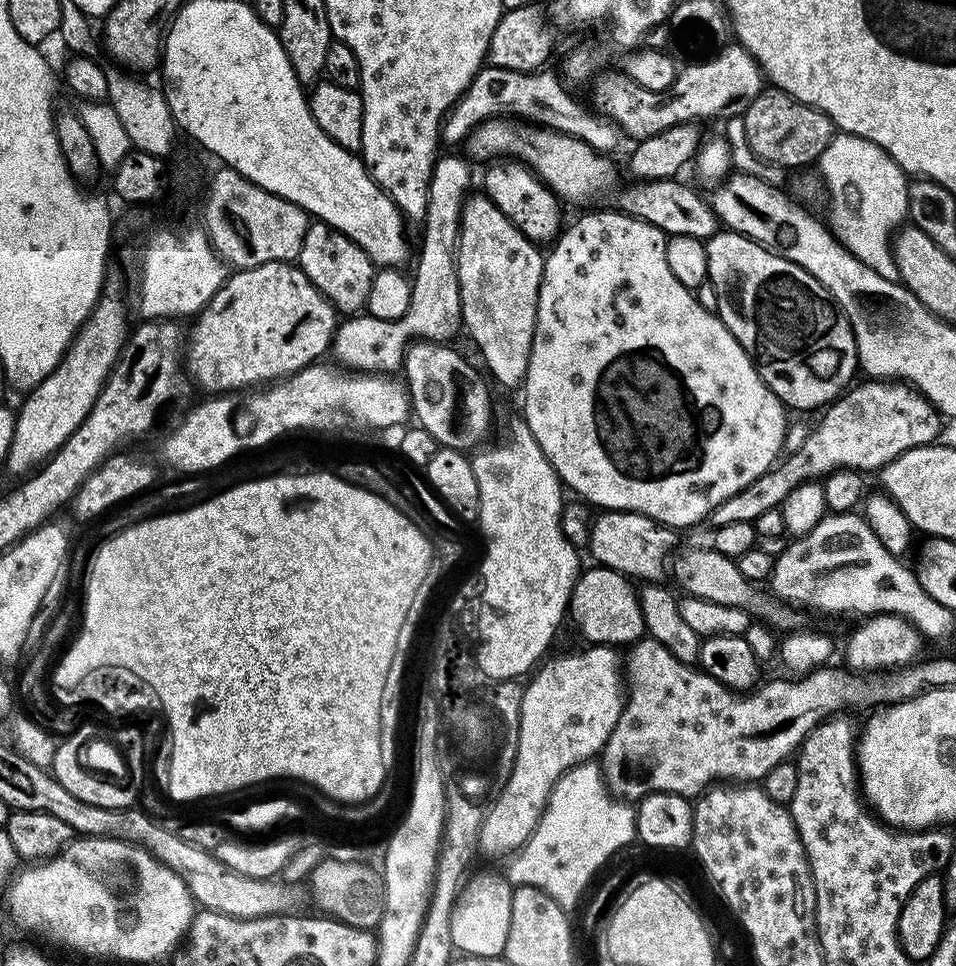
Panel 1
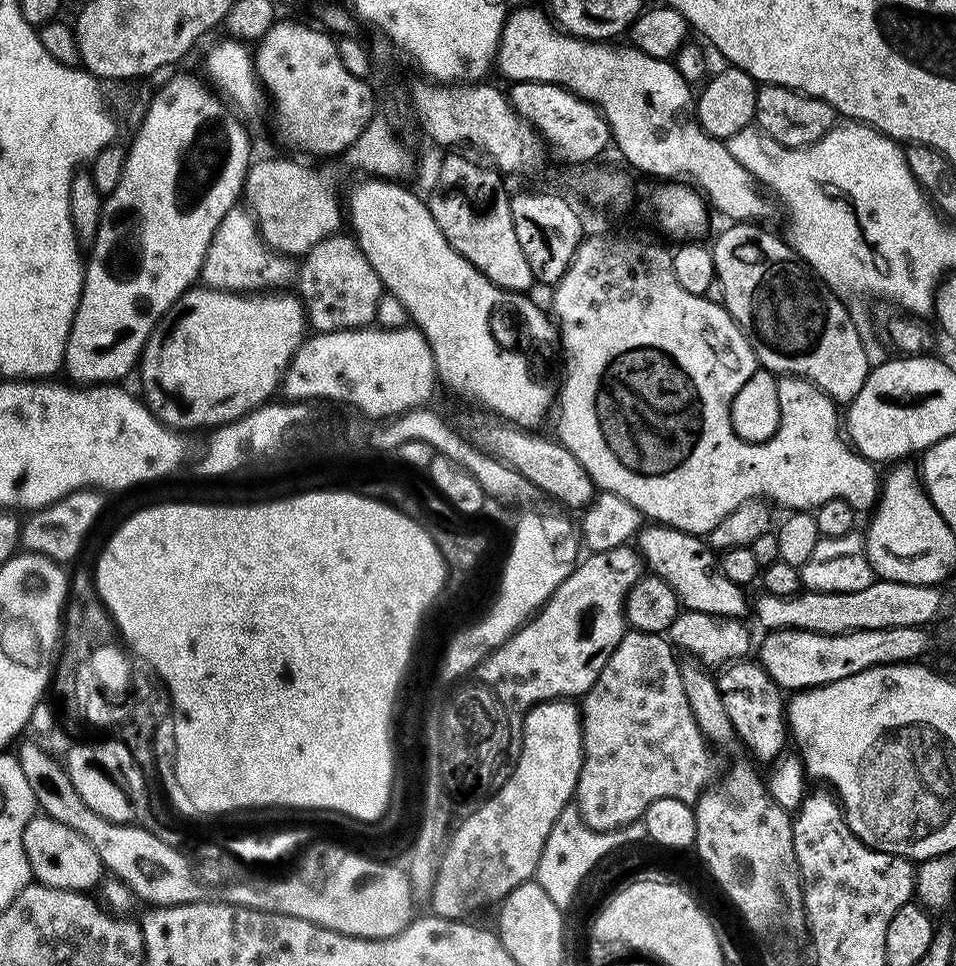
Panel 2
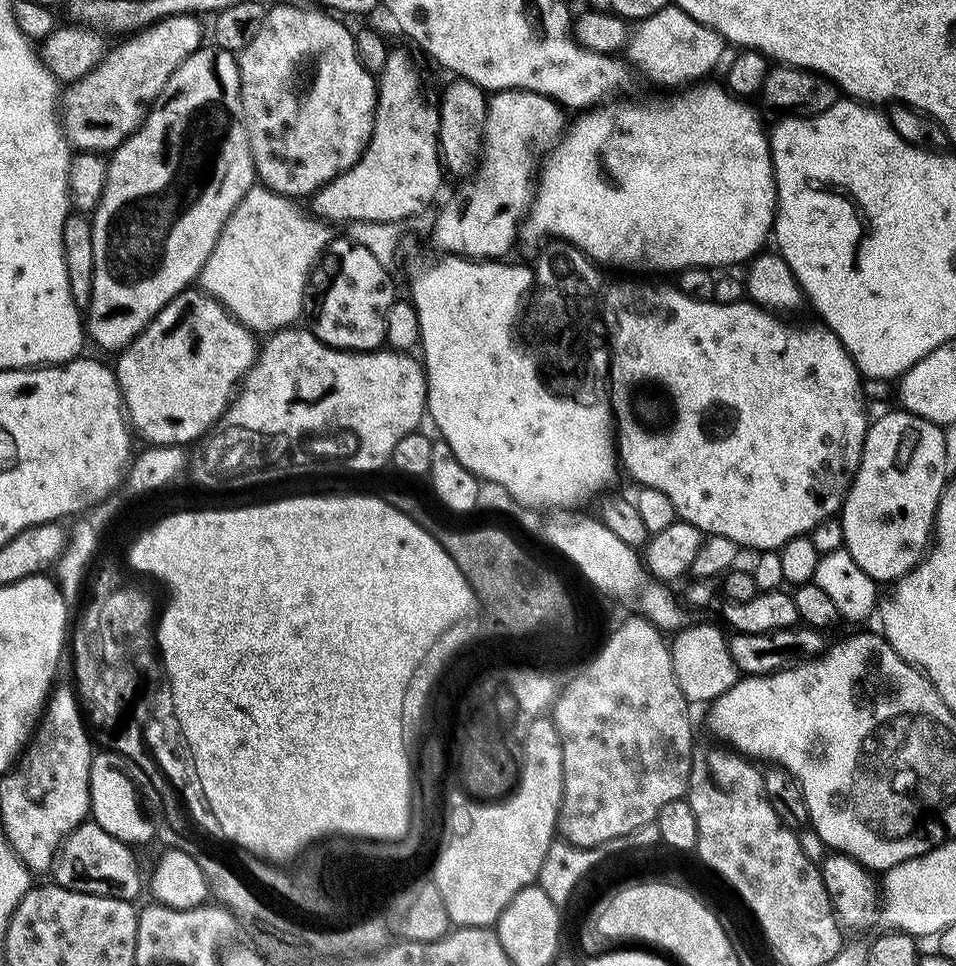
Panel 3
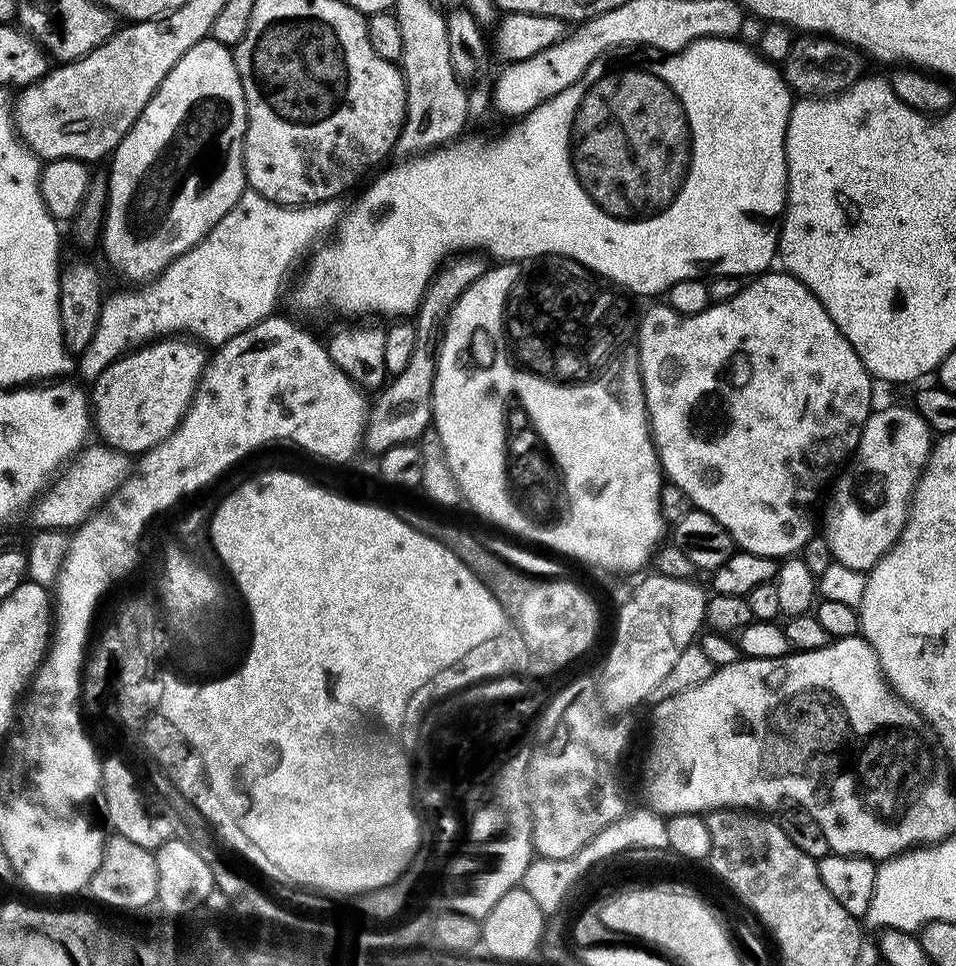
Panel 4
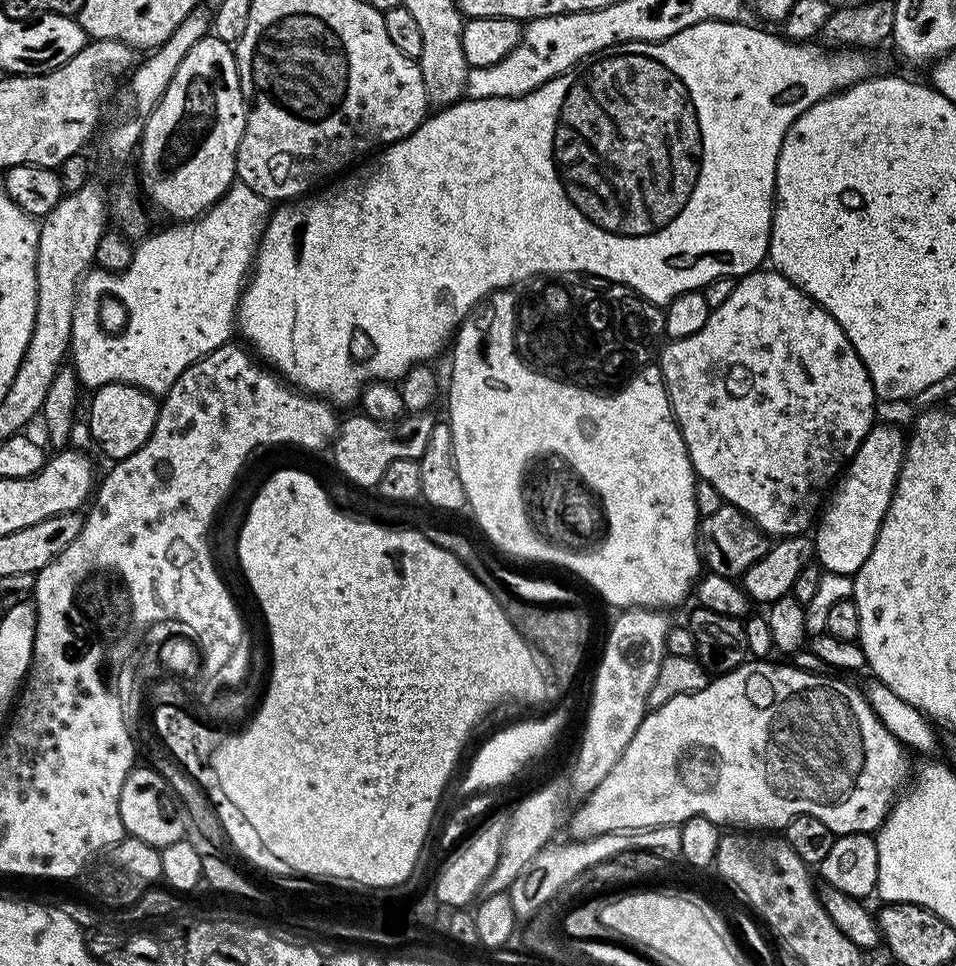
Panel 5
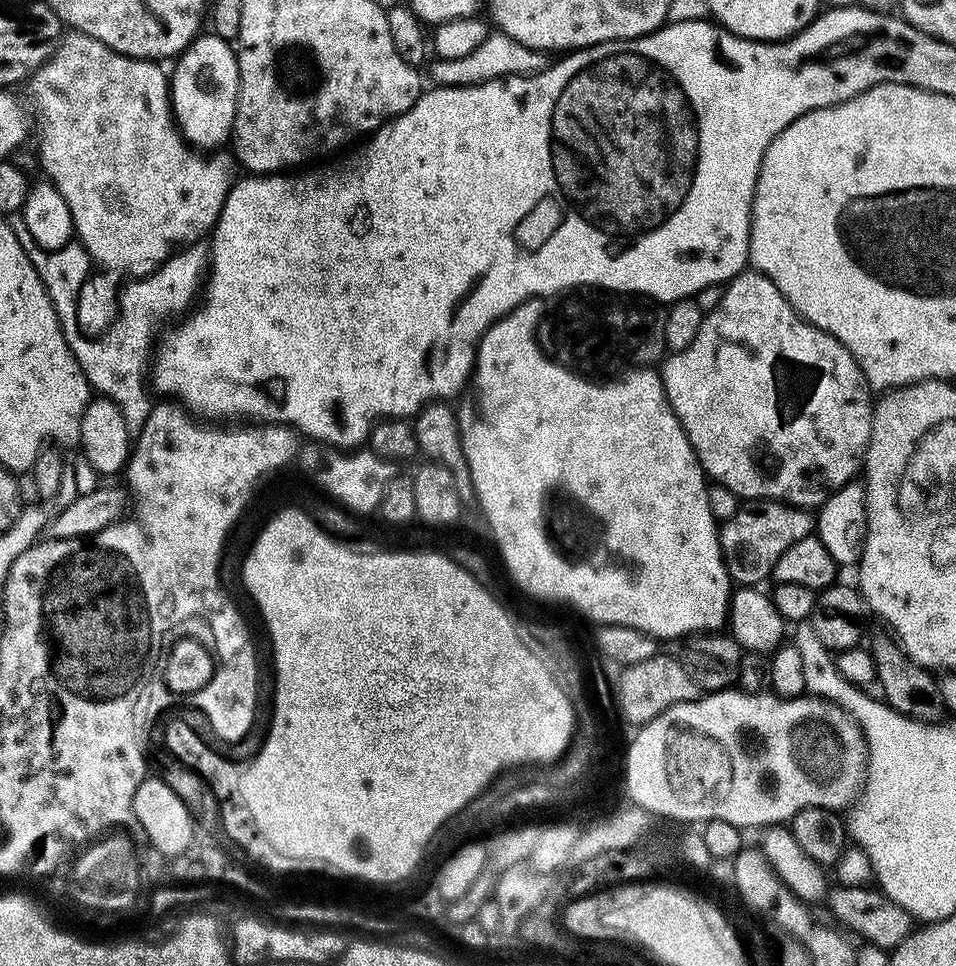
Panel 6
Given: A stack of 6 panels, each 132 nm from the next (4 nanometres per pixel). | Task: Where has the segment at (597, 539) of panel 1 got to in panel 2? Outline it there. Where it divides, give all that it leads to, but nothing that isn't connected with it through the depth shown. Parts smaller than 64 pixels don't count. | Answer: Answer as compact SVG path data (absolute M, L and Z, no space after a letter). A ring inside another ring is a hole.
M644 526L638 533L639 540L638 551L643 563L647 567L649 564L652 567L649 569L673 588L687 611L737 618L747 617L747 612L749 615L750 596L748 600L744 593L747 591L722 574L717 553L699 535L667 526Z

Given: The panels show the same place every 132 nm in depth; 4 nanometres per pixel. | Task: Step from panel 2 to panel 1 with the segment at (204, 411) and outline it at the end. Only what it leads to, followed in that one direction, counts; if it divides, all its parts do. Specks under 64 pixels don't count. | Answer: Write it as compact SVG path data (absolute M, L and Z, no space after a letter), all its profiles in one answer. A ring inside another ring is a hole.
M275 260L274 262L266 262L259 264L253 268L241 268L233 271L229 275L228 281L218 290L218 294L214 294L214 298L210 298L210 302L198 313L191 321L192 332L187 333L186 340L186 372L196 379L195 387L197 389L205 388L208 394L236 394L241 390L252 390L257 386L267 386L273 382L279 382L287 377L292 376L296 372L301 372L307 368L309 364L315 364L321 359L323 352L327 353L332 346L332 337L336 334L338 327L338 313L336 307L329 302L320 291L312 285L310 278L306 278L306 274L295 263Z

